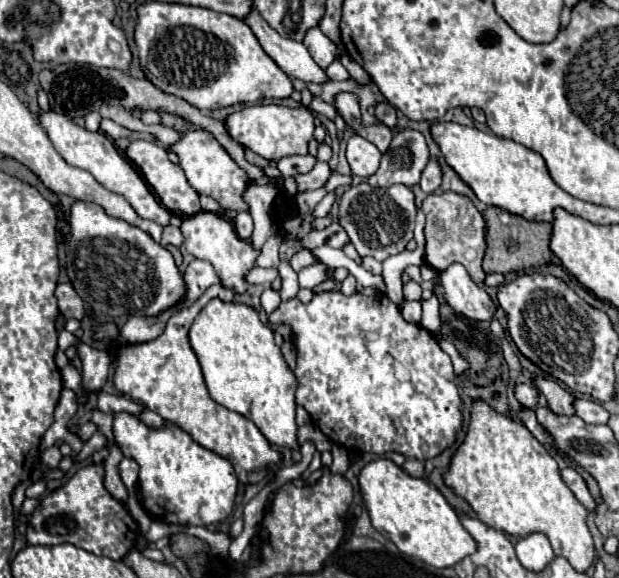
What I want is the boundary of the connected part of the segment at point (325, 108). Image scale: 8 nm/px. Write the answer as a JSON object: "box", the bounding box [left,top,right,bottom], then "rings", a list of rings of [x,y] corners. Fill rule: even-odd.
{"box":[309,99,337,121],"rings":[[[313,99],[309,109],[311,109],[311,111],[315,111],[315,113],[325,115],[325,117],[327,117],[327,119],[331,119],[331,121],[335,121],[335,117],[337,117],[335,107],[333,107],[333,105],[329,105],[329,103],[323,103],[323,101],[319,101],[319,99]]]}

